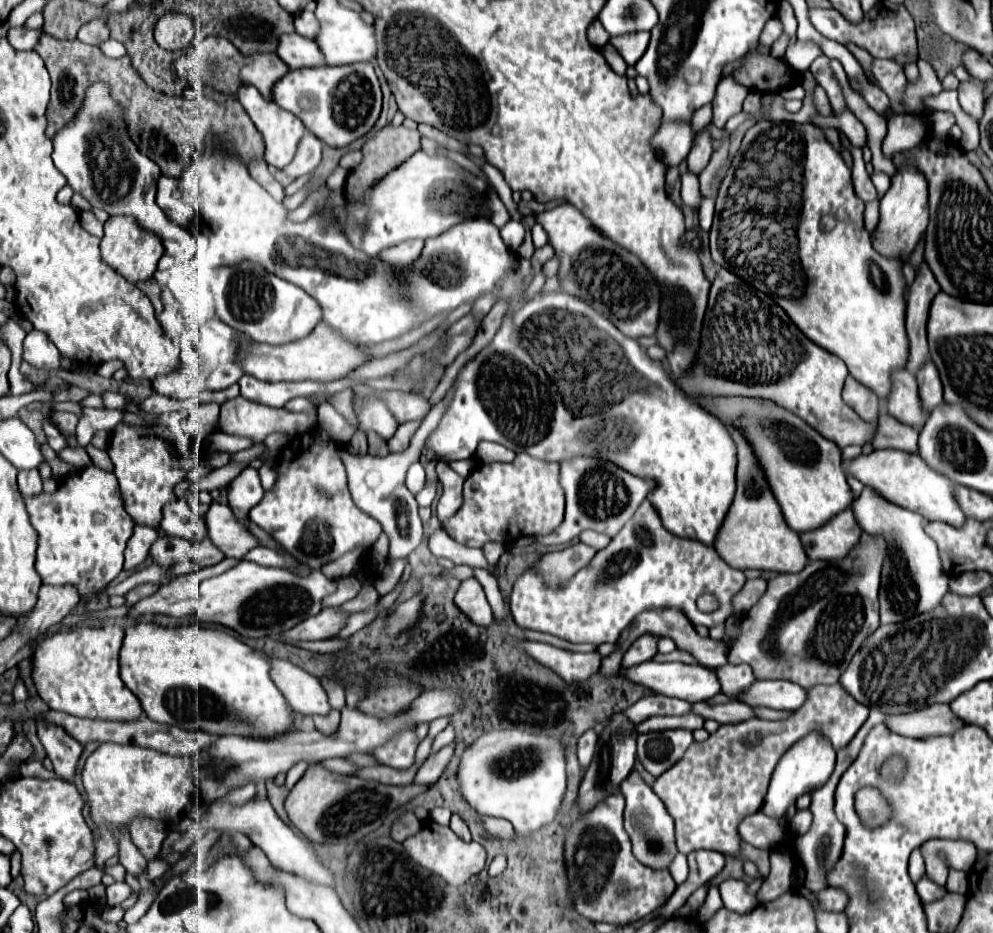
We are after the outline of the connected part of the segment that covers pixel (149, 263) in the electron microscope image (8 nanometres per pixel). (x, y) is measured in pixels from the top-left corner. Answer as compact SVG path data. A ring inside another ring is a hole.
M111 216L105 222L105 236L101 240L101 258L129 282L137 284L137 282L151 280L161 256L163 256L161 240L155 234L141 230L141 226L129 216Z

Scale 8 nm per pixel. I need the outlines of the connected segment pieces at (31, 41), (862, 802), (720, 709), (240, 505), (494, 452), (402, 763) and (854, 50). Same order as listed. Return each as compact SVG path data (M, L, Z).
M9 28L7 40L13 46L13 50L21 52L21 50L33 50L33 46L37 44L39 36L43 34L43 30L27 30L27 28Z
M865 786L865 788L857 790L855 812L859 814L861 822L867 828L879 828L881 824L887 824L889 816L891 816L889 800L885 800L881 790L873 788L873 786Z
M731 700L727 704L719 704L719 706L707 706L705 702L697 702L697 704L693 704L693 712L701 714L705 718L717 720L719 724L739 724L741 720L755 718L753 708L739 700Z
M248 466L228 486L228 503L239 522L247 516L247 512L263 498L263 488L258 470Z
M481 442L479 448L477 448L477 458L483 464L489 464L489 462L513 462L515 452L505 448L505 446L499 446L495 442Z
M409 728L409 732L401 732L401 736L393 736L393 740L377 752L371 752L373 758L383 764L397 770L409 770L415 764L415 750L419 746L419 738L415 734L415 728Z
M849 44L847 48L849 48L849 52L851 52L851 54L853 54L857 60L859 60L859 64L863 66L863 70L865 70L865 72L871 72L871 70L869 70L869 66L871 66L871 60L873 60L873 58L871 58L871 56L869 56L869 54L867 54L863 48L859 48L859 46Z

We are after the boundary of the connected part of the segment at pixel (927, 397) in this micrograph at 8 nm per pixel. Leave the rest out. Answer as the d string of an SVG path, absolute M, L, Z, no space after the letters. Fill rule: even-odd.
M927 362L925 368L917 372L917 384L919 384L919 396L921 396L921 406L931 412L935 406L943 402L943 386L939 380L937 368Z

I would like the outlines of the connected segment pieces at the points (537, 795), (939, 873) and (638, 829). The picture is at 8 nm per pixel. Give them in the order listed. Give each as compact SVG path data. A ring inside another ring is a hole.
M499 730L487 732L473 746L469 746L461 758L459 766L459 784L465 800L483 816L505 818L513 824L519 836L529 836L541 826L549 824L565 794L565 758L563 746L557 738L549 738L543 732L521 732L521 730Z
M929 840L921 846L921 854L927 868L927 878L939 886L945 886L949 868L971 870L977 848L967 840Z
M633 770L623 782L621 782L621 792L627 800L625 806L625 830L631 838L633 844L633 854L639 862L651 868L667 868L667 864L673 860L677 846L675 846L675 824L673 818L667 814L663 802L659 796L645 784L645 780L639 776L637 770Z

